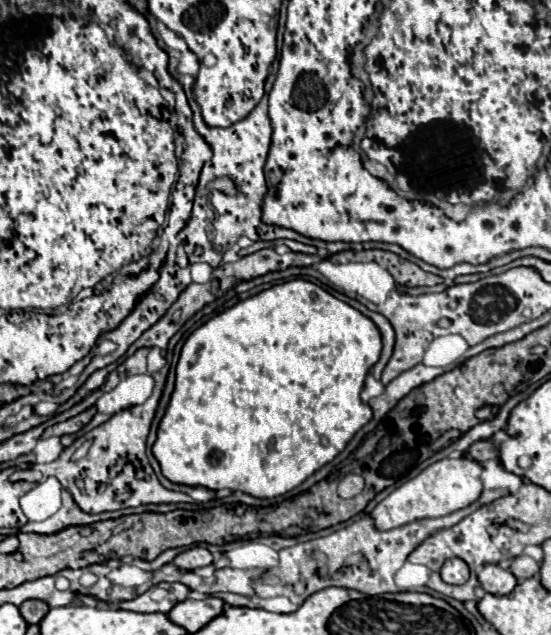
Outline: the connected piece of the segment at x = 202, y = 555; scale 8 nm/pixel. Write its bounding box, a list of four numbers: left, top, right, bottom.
[174,546,212,570]

